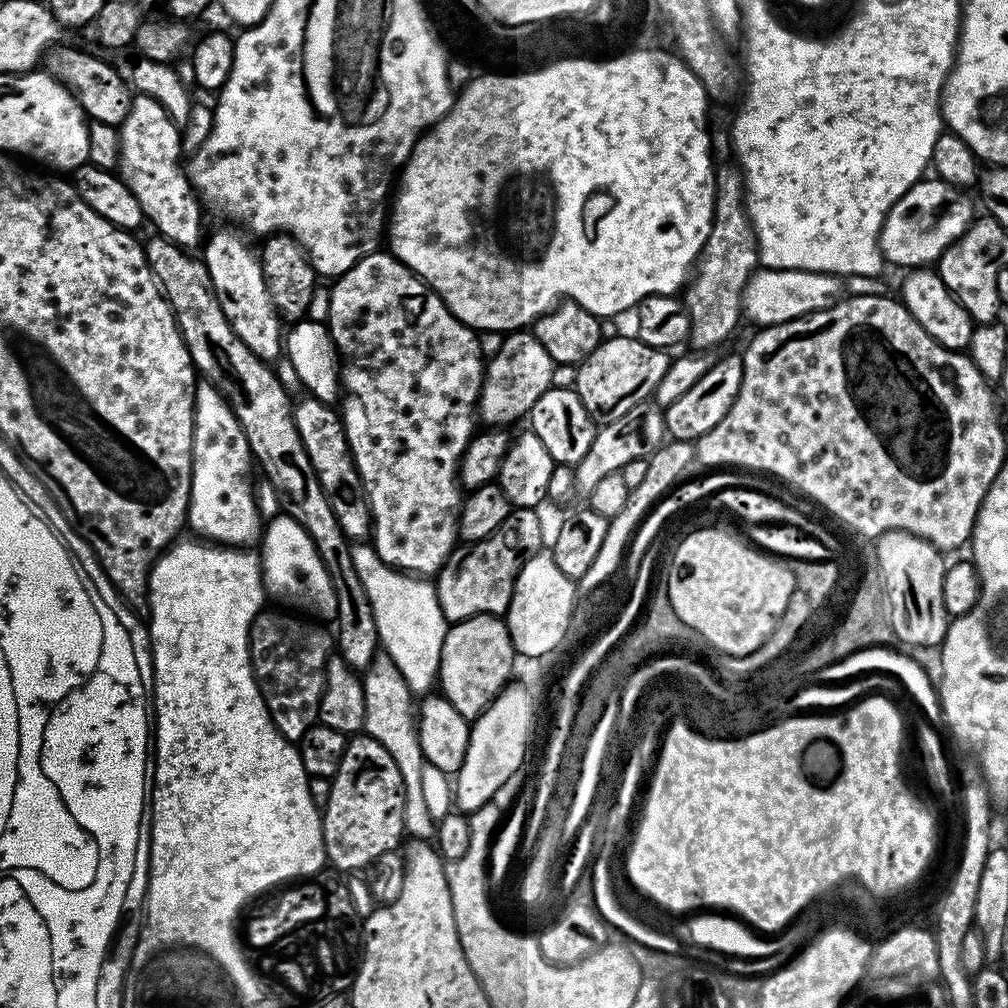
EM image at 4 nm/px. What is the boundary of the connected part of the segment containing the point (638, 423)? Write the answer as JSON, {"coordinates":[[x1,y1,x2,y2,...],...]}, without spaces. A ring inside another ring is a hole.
{"coordinates":[[638,402,630,410,626,410,618,418,601,423,596,429,594,442,590,442,590,450,586,458,582,458,574,466,576,487,580,490,591,489,594,478,599,478,619,472,626,466,626,462,643,460,657,452,660,445,665,443,668,427,664,421,664,409,655,402]]}

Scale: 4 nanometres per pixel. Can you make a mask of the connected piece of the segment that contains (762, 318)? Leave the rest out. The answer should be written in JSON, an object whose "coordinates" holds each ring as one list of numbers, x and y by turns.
{"coordinates":[[764,268,752,273,740,297,740,307,745,321,760,326,785,324,787,320,799,320,811,313,821,312,839,304,841,277,827,272]]}

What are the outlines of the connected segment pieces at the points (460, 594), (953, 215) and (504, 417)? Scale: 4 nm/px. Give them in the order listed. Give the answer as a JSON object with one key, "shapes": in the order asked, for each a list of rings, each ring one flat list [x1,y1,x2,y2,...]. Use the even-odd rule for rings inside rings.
{"shapes":[[[522,507,509,511,498,530,475,541,469,547,472,549,461,558,460,565,457,568,449,567,435,581,436,597,440,599,442,614,449,625,475,616,503,617,507,613,518,570,522,570,522,566,535,552,545,547,544,524,538,513,536,508],[483,596,484,604,476,604,472,608,472,600,480,600]],[[939,187,911,188,894,202,880,231,880,255,887,263,889,260,903,270,935,265,940,255,973,223,971,202,956,200,955,187]],[[516,330,505,335,500,342,500,349,487,361,480,385,478,416,488,426,504,426,507,420,516,420,519,416,527,417,534,402,545,390,552,387,552,369,554,365,546,346,538,342,531,331]]]}

